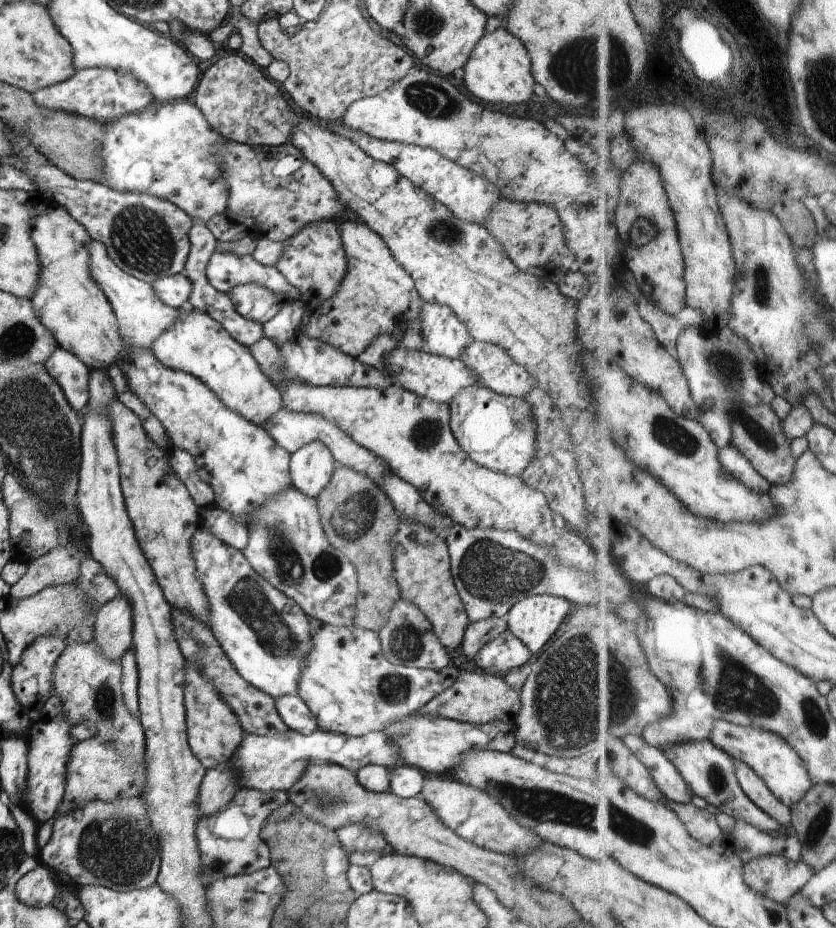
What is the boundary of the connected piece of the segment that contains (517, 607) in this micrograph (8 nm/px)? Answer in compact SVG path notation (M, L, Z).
M544 593L543 595L527 596L519 600L510 608L504 616L506 630L510 631L516 638L519 638L534 654L540 653L558 632L572 609L573 605L564 597L557 597Z

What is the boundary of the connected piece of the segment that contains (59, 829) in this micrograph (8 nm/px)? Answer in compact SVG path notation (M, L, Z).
M138 796L109 803L92 801L85 807L77 807L56 816L48 844L38 854L38 858L48 868L67 874L79 886L103 884L109 889L131 891L156 884L161 863L160 851L158 836L150 826L144 801Z

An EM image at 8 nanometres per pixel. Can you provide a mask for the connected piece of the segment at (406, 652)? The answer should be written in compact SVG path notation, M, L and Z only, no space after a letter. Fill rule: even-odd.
M403 597L393 604L388 623L380 630L379 637L384 658L392 664L439 671L450 662L448 651L436 640L430 622L417 607L405 601Z

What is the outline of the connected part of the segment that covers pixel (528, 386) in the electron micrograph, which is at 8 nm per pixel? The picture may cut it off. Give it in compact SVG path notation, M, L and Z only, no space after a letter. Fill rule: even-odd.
M472 341L459 360L476 374L476 378L480 378L478 386L490 388L498 394L525 399L532 388L538 387L536 378L496 344Z

